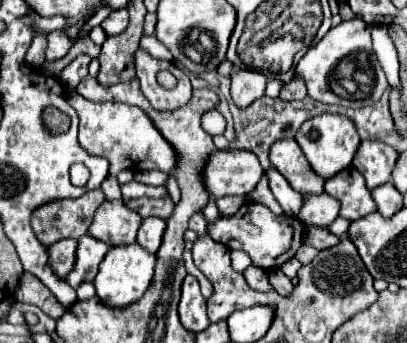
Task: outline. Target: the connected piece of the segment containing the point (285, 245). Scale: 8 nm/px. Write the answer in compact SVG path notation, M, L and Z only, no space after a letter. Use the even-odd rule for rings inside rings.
M257 202L243 204L233 216L219 216L215 222L209 224L209 236L221 244L225 244L229 250L243 250L249 254L255 266L261 266L265 270L279 268L283 262L293 258L291 242L293 242L293 218L291 216L275 216L267 206Z

